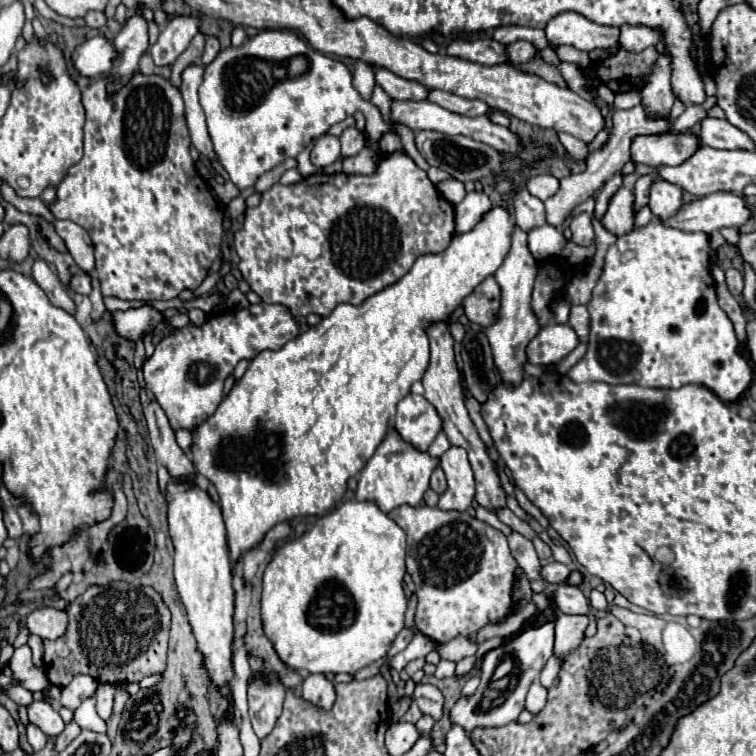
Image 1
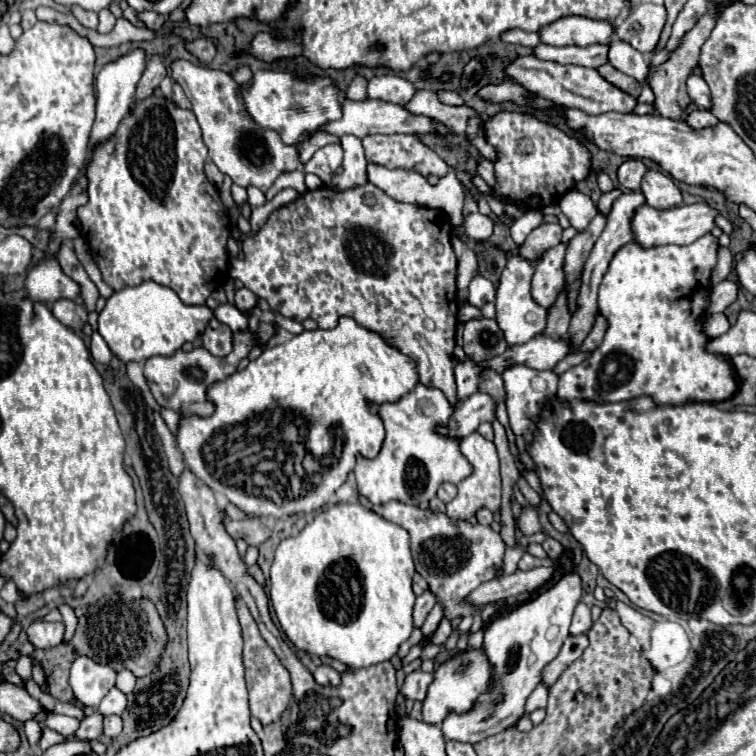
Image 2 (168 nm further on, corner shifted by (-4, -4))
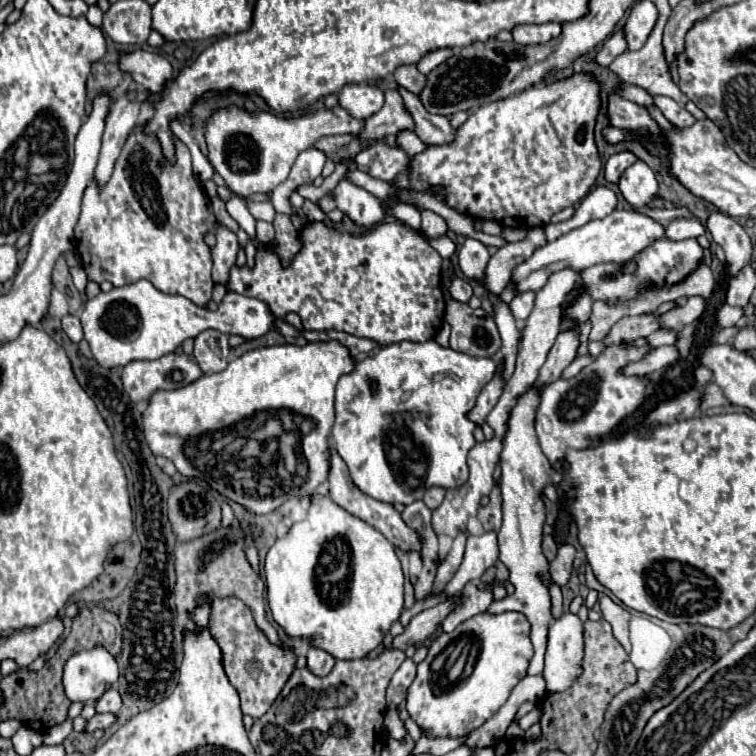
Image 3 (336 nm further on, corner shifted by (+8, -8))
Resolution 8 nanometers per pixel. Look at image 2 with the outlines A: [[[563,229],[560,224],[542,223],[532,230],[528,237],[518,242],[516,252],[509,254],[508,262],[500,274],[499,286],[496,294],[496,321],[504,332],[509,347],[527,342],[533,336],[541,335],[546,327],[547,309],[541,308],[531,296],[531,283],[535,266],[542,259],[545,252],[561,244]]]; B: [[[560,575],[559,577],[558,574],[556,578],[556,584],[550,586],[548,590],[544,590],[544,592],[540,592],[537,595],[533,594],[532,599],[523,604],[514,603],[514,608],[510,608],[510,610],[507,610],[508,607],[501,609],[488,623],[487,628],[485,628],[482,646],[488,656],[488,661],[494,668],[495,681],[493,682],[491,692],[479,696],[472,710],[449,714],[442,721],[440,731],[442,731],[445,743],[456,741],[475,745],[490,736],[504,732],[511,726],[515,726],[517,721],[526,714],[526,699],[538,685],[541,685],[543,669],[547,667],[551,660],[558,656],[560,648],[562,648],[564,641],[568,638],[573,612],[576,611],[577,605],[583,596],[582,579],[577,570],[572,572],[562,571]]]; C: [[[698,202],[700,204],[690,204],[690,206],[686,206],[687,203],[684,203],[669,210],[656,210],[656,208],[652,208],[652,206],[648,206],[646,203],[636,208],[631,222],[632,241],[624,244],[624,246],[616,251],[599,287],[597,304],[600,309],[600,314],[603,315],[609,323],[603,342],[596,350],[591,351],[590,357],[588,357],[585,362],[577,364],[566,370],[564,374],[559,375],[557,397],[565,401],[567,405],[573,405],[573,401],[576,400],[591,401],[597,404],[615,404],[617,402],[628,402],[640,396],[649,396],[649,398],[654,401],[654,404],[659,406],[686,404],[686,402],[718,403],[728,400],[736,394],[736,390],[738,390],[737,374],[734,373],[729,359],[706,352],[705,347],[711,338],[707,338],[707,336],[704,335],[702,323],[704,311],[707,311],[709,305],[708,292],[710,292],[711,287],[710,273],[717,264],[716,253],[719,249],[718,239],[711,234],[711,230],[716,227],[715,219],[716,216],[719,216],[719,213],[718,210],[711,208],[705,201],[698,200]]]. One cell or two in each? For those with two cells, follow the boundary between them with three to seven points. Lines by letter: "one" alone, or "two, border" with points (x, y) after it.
A: two, border (516, 252), (527, 259), (534, 267)
B: one
C: two, border (710, 233), (704, 233), (686, 245), (670, 243), (645, 248), (632, 241)

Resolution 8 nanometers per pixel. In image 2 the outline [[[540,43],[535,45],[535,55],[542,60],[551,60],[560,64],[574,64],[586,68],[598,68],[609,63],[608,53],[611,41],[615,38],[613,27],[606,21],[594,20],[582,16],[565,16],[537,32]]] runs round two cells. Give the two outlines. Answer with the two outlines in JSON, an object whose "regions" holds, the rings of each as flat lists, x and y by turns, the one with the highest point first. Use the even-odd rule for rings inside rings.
{"regions":[[[575,15,559,18,537,33,540,43,556,47,611,44,615,38,613,27,606,21]],[[549,44,535,45,535,55,542,60,560,64,574,64,586,68,598,68,609,63,608,53,611,44,589,44,588,46,556,47]]]}

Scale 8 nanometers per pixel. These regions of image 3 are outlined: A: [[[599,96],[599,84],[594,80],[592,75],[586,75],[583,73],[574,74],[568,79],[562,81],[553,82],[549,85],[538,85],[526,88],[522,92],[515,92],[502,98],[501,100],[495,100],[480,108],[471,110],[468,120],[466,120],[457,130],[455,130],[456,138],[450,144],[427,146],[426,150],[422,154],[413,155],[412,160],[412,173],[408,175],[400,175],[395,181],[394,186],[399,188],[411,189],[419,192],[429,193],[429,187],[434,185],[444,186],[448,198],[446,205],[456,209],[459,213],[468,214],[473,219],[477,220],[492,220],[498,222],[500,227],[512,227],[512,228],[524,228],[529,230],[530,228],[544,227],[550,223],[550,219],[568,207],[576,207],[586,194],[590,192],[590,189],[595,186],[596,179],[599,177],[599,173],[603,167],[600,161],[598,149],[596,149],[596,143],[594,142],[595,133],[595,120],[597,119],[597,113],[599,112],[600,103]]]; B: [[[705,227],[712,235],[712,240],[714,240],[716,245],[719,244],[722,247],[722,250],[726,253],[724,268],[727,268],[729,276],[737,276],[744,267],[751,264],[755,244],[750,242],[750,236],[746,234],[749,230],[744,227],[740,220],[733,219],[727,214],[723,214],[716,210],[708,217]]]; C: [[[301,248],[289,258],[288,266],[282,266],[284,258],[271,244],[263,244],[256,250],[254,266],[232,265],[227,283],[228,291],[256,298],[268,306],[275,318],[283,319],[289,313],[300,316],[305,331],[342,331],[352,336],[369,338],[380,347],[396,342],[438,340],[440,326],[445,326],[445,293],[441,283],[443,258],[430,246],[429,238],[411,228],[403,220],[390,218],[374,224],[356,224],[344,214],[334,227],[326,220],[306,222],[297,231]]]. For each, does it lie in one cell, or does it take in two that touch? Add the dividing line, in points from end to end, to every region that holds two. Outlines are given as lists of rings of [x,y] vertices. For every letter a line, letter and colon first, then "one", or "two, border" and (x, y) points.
A: one
B: one
C: one

